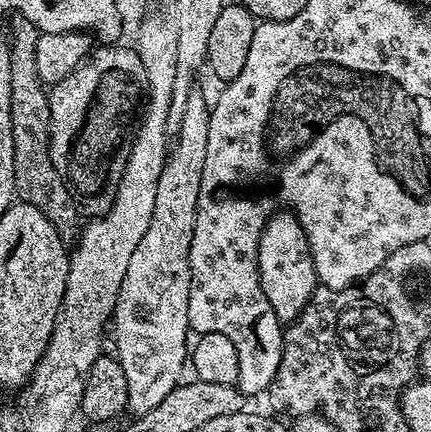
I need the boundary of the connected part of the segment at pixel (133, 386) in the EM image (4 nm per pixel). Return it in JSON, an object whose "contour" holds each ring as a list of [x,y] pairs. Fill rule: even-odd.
{"contour":[[[199,91],[189,93],[182,123],[180,128],[175,130],[174,140],[168,149],[162,179],[158,179],[158,195],[154,195],[154,215],[150,215],[150,227],[146,227],[142,243],[138,243],[134,250],[134,256],[126,267],[126,276],[122,278],[122,287],[118,291],[114,314],[114,338],[117,343],[115,358],[120,362],[122,371],[126,371],[127,412],[132,415],[154,411],[154,407],[158,407],[158,403],[162,403],[162,399],[166,399],[166,395],[170,395],[170,391],[174,391],[174,387],[181,384],[184,362],[190,357],[190,247],[194,239],[198,191],[202,187],[202,171],[206,167],[209,112],[209,98],[207,101]]]}

